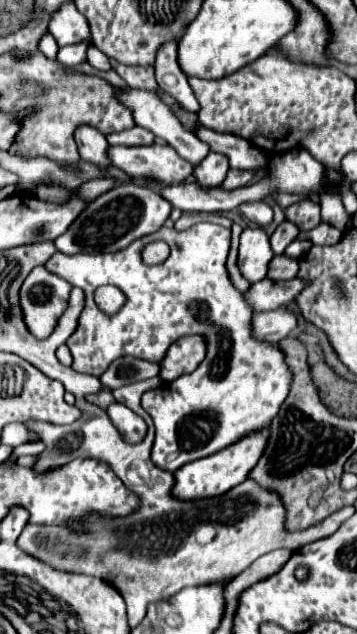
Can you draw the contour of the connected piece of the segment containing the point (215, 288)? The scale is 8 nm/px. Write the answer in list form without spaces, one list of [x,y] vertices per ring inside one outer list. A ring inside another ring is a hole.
[[[198,223],[192,225],[188,231],[176,231],[174,228],[161,227],[152,235],[144,235],[130,243],[124,251],[116,253],[76,253],[64,255],[56,251],[46,269],[54,275],[66,279],[68,283],[80,287],[86,295],[86,307],[80,315],[80,329],[70,335],[66,345],[72,353],[72,369],[80,373],[87,373],[100,377],[112,361],[118,357],[130,355],[136,359],[146,361],[160,361],[168,347],[186,335],[202,335],[206,341],[206,359],[202,365],[192,371],[190,375],[180,377],[178,381],[160,385],[142,395],[144,411],[156,423],[156,439],[152,447],[152,461],[162,471],[174,473],[182,465],[218,453],[232,443],[238,443],[242,437],[268,429],[272,417],[278,413],[280,405],[284,403],[290,387],[290,369],[284,363],[282,351],[276,345],[268,345],[250,337],[250,319],[252,311],[244,303],[244,297],[228,279],[226,271],[226,257],[230,249],[230,229],[212,225],[212,223]],[[162,240],[170,245],[170,257],[160,265],[144,265],[140,259],[140,249],[150,241]],[[100,285],[116,285],[126,295],[126,307],[120,309],[116,315],[102,313],[94,303],[94,289]]]

